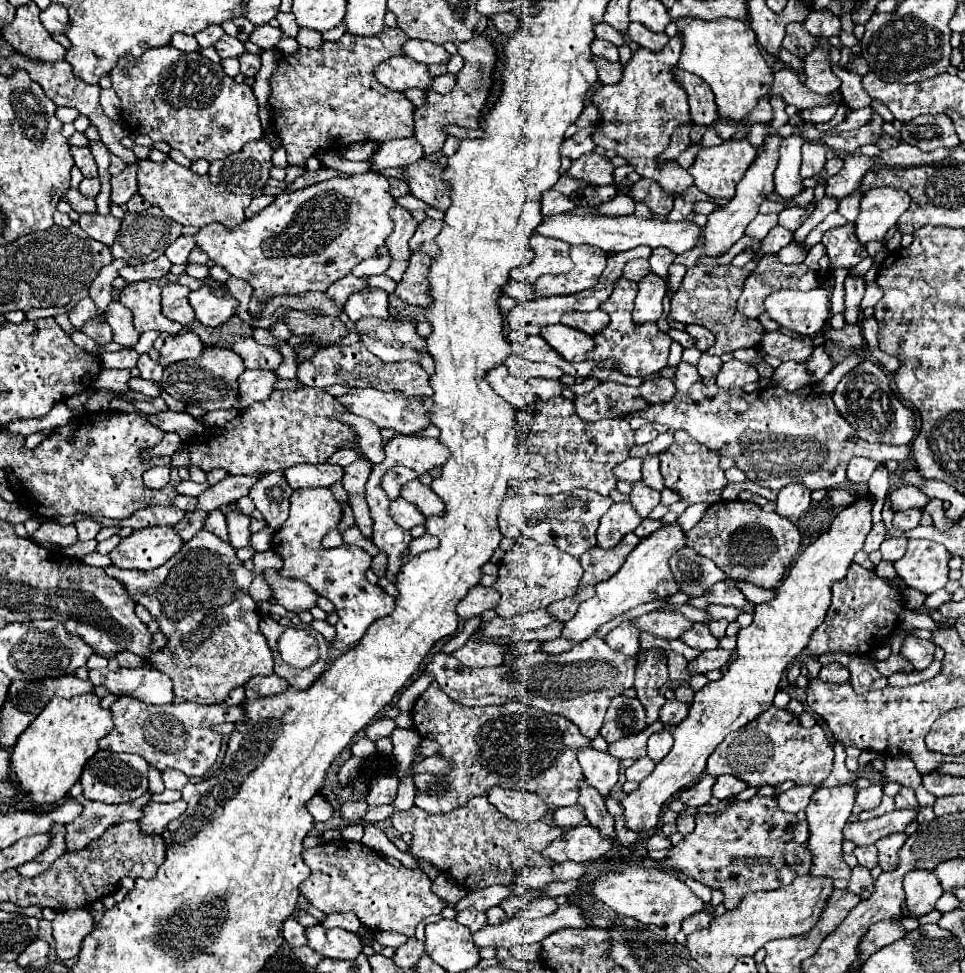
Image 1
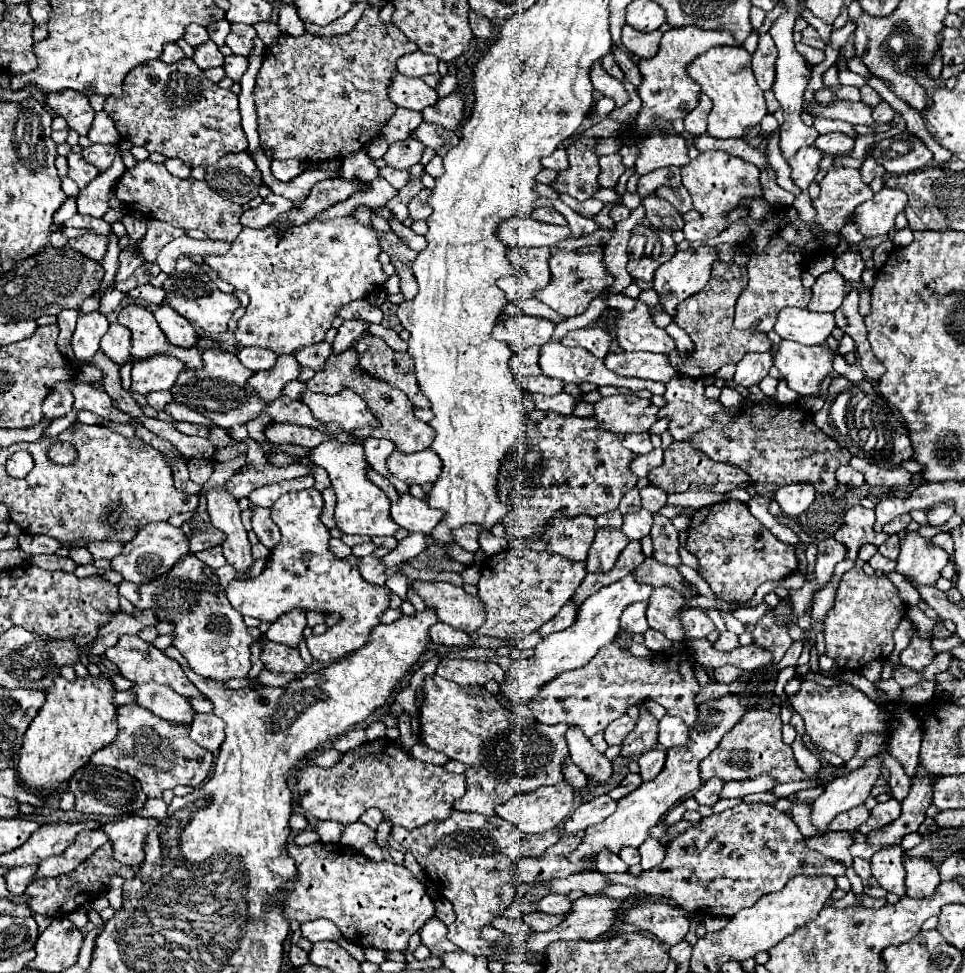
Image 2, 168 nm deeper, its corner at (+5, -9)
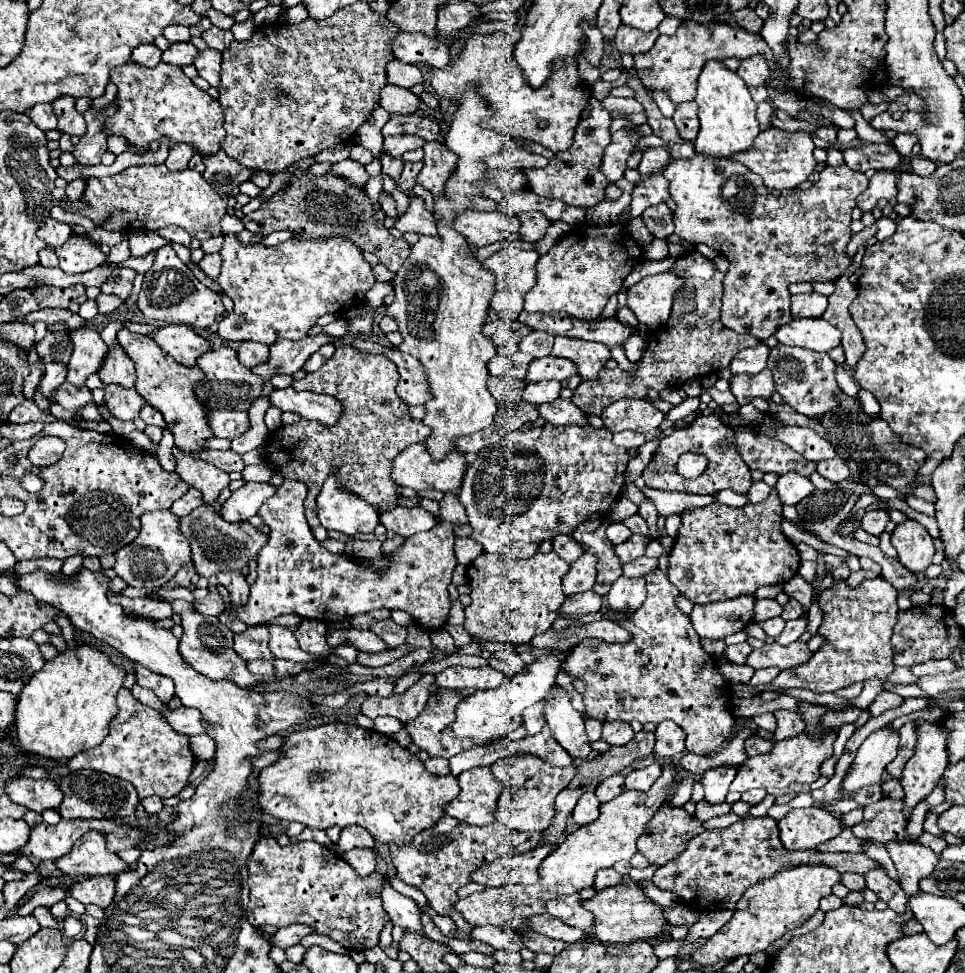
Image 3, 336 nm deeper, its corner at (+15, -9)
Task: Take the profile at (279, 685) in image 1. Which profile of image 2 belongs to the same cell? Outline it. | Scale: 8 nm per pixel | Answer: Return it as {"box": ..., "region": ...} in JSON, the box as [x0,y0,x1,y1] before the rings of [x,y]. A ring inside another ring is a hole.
{"box":[258,668,294,686],"region":[[[266,668],[258,674],[258,678],[260,678],[262,686],[286,686],[290,680],[294,680],[294,676],[290,676],[290,674],[276,674]]]}

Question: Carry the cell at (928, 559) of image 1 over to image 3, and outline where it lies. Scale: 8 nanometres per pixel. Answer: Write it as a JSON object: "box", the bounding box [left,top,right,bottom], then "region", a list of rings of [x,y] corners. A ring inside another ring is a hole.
{"box":[892,520,934,574],"region":[[[914,520],[898,524],[892,532],[892,546],[898,552],[898,560],[912,574],[924,572],[932,564],[934,542],[926,528]]]}

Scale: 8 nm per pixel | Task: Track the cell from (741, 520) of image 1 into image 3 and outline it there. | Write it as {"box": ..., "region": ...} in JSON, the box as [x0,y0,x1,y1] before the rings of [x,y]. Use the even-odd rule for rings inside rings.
{"box":[668,490,800,604],"region":[[[774,490],[770,498],[760,504],[746,504],[742,508],[734,508],[734,506],[714,502],[704,508],[684,510],[682,526],[670,554],[670,568],[668,568],[670,582],[680,590],[680,594],[688,596],[694,604],[710,604],[728,598],[750,596],[756,592],[758,586],[788,582],[798,572],[800,556],[796,552],[796,546],[788,542],[788,538],[780,530],[780,520],[782,520],[780,512],[782,512],[782,504]]]}

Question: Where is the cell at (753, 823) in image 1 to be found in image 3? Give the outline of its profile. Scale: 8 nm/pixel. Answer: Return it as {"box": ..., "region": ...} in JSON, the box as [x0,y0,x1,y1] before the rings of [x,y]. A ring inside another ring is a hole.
{"box":[652,800,878,914],"region":[[[742,800],[732,806],[732,812],[740,818],[738,822],[720,830],[704,830],[702,834],[690,838],[684,852],[656,870],[656,874],[652,876],[652,884],[660,890],[678,894],[688,908],[694,908],[702,914],[710,910],[736,910],[736,902],[742,898],[746,888],[800,864],[824,864],[840,874],[866,874],[868,870],[878,866],[876,860],[868,858],[866,854],[820,854],[816,850],[786,850],[780,840],[778,822],[774,818],[752,818],[750,808]]]}

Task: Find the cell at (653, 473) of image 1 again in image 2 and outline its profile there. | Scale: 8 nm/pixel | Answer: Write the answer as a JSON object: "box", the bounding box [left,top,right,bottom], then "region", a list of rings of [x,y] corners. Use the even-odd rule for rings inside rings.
{"box":[640,486,666,514],"region":[[[646,486],[640,490],[642,494],[642,508],[646,508],[648,512],[656,514],[662,506],[666,506],[666,492],[662,492],[660,488],[654,488],[654,486]]]}

